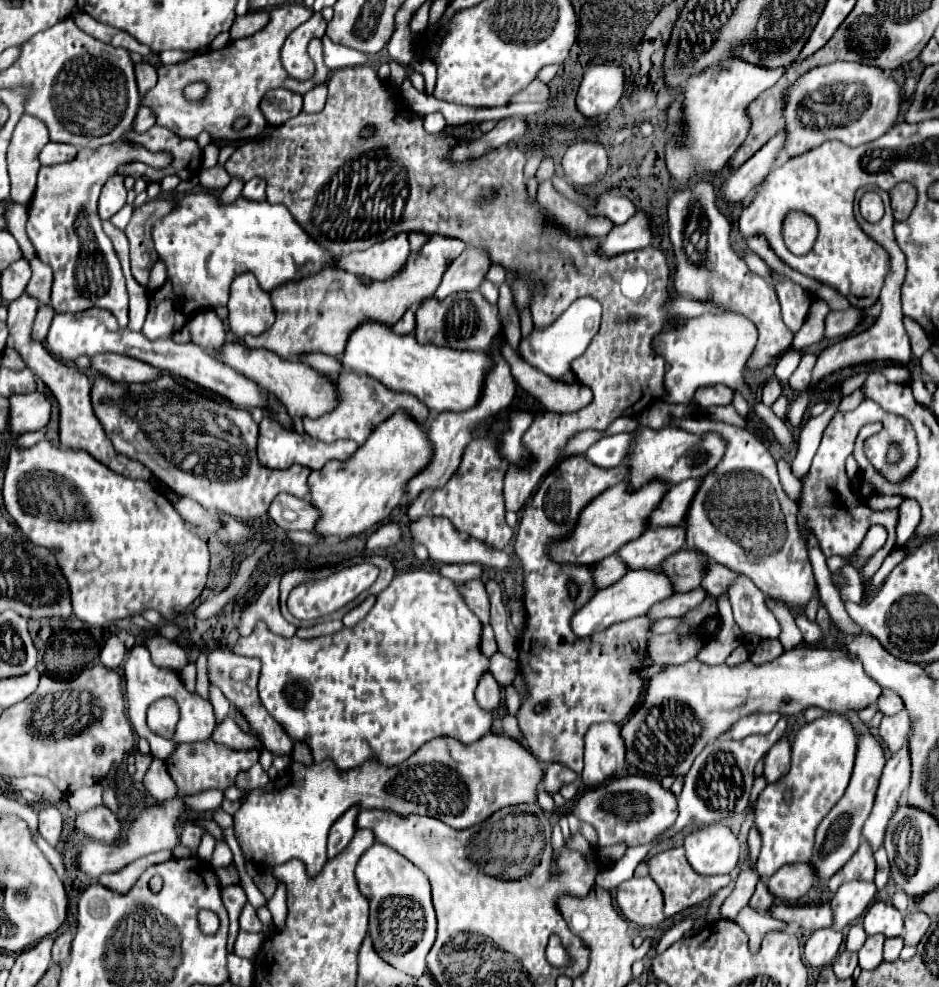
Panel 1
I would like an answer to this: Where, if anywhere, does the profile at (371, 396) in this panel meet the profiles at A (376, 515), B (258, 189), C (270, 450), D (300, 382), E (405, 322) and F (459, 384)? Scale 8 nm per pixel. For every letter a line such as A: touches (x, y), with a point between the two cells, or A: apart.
A: touches (391, 415)
B: apart
C: touches (331, 442)
D: touches (321, 413)
E: apart
F: touches (390, 388)

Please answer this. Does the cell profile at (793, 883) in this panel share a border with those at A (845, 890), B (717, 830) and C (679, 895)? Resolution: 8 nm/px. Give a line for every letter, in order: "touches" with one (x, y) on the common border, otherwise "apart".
A: apart
B: apart
C: apart

